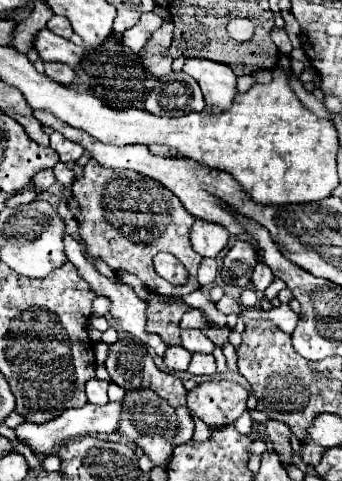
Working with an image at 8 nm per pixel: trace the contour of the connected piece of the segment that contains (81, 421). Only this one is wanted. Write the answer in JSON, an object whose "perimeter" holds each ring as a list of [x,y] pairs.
{"perimeter":[[[108,402],[104,406],[96,406],[96,404],[84,404],[82,408],[70,408],[66,412],[62,412],[62,416],[46,422],[46,424],[30,424],[24,422],[16,428],[18,438],[22,442],[26,442],[34,454],[38,456],[48,456],[52,454],[54,448],[62,446],[66,440],[70,438],[80,438],[80,436],[94,436],[94,434],[102,434],[102,432],[114,432],[118,426],[118,418],[120,418],[120,402]]]}

